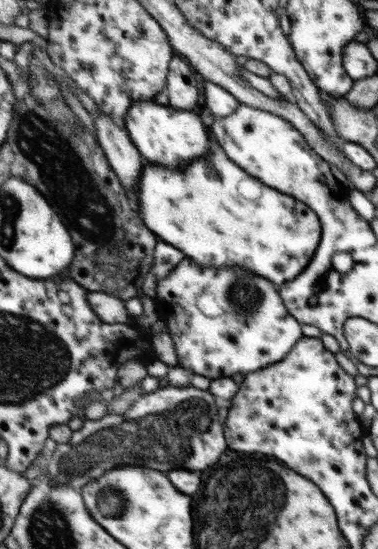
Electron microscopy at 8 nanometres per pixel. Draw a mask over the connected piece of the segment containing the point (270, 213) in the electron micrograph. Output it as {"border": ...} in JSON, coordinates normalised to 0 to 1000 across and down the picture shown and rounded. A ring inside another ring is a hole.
{"border":[[[566,266],[542,284],[511,291],[487,306],[418,302],[381,291],[357,368],[384,410],[426,439],[460,448],[529,486],[640,485],[741,523],[783,508],[815,486],[847,443],[849,404],[812,372],[661,321],[619,299],[579,266]]]}

